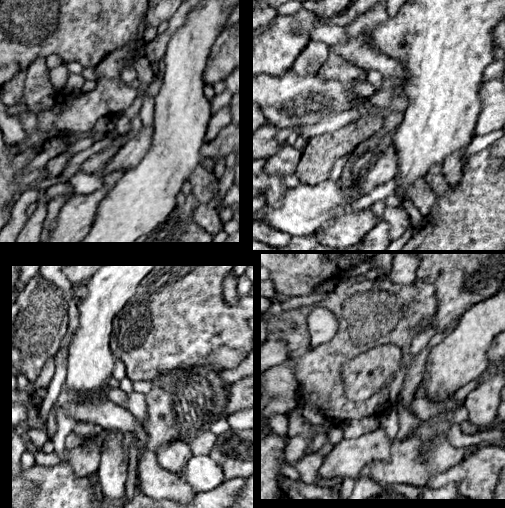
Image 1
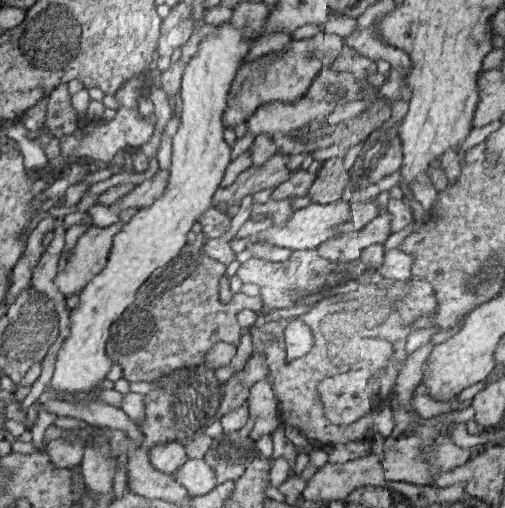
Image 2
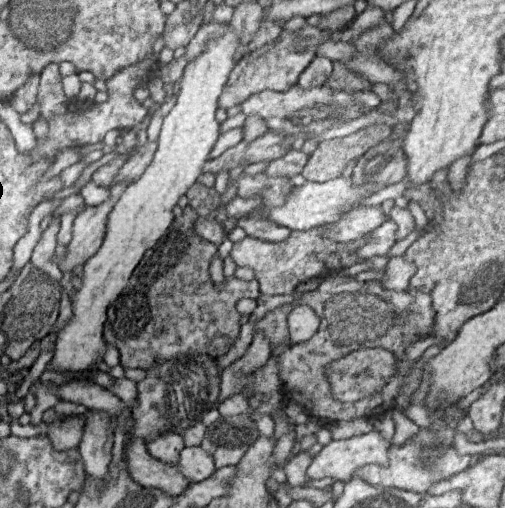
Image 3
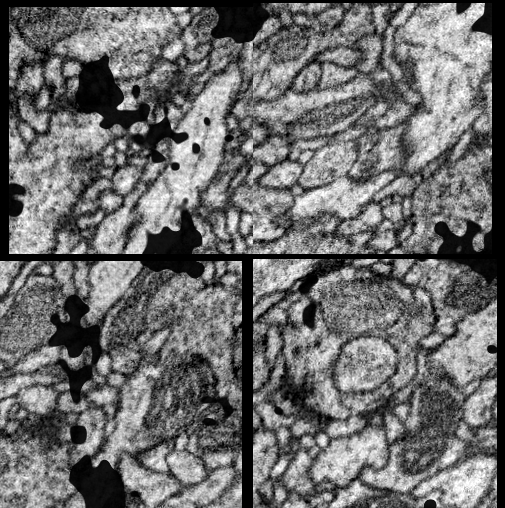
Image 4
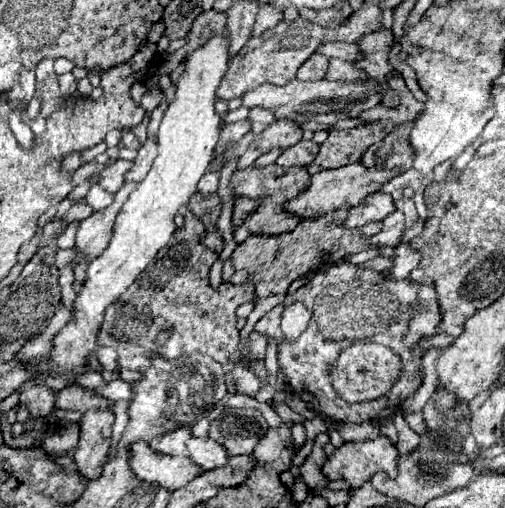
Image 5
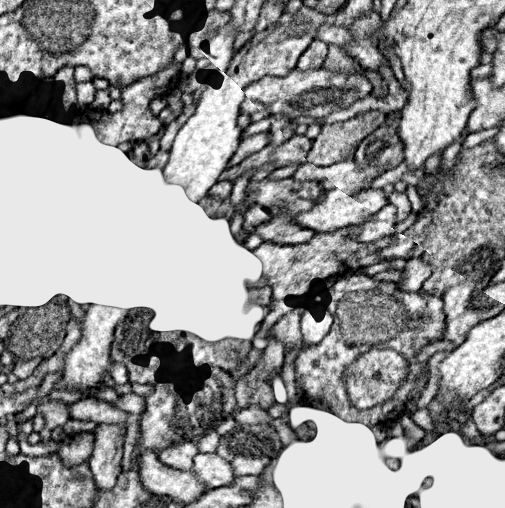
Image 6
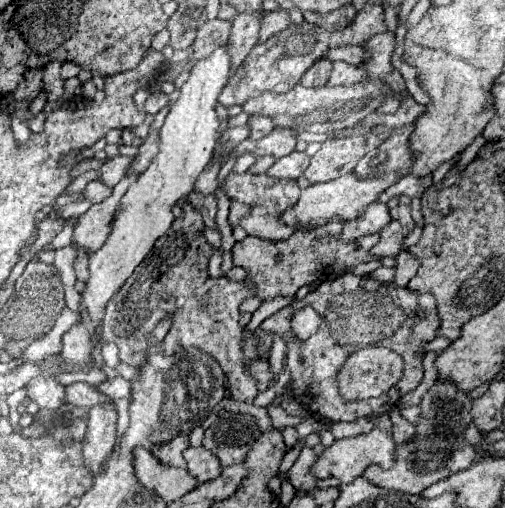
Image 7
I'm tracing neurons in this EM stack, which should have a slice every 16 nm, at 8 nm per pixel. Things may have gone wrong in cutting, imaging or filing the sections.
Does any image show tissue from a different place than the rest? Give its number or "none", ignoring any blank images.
none

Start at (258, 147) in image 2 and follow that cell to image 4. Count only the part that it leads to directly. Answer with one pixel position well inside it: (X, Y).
(253, 135)

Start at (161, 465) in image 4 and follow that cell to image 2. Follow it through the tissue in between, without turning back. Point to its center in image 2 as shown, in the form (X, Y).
(166, 457)

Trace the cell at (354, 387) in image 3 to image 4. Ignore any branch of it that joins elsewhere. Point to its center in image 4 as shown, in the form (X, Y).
(366, 363)

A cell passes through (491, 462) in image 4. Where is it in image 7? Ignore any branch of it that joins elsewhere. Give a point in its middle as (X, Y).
(480, 488)

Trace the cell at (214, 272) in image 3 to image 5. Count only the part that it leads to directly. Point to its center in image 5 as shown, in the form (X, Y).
(215, 279)

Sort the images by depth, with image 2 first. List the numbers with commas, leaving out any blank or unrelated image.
2, 1, 3, 6, 5, 7, 4

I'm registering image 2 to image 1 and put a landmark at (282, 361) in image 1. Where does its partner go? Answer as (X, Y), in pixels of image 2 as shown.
(264, 376)

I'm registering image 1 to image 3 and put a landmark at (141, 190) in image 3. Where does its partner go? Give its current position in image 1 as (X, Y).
(142, 176)

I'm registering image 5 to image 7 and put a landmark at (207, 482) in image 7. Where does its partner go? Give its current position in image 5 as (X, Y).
(215, 470)

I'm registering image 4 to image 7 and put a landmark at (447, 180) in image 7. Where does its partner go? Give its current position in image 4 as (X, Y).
(435, 179)

